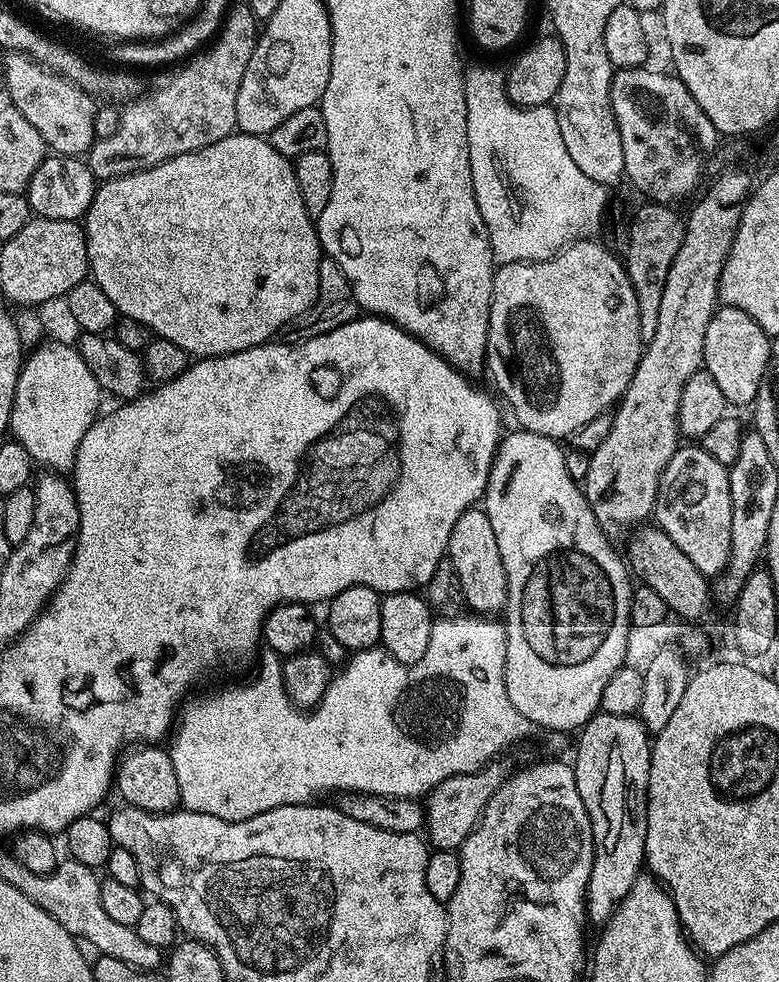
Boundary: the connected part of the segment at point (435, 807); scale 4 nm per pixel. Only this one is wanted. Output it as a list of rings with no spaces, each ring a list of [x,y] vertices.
[[[497,758],[479,772],[468,772],[446,778],[426,797],[424,807],[424,823],[427,839],[436,850],[459,850],[466,838],[476,829],[480,816],[486,810],[490,798],[502,787],[510,775],[510,768]]]

